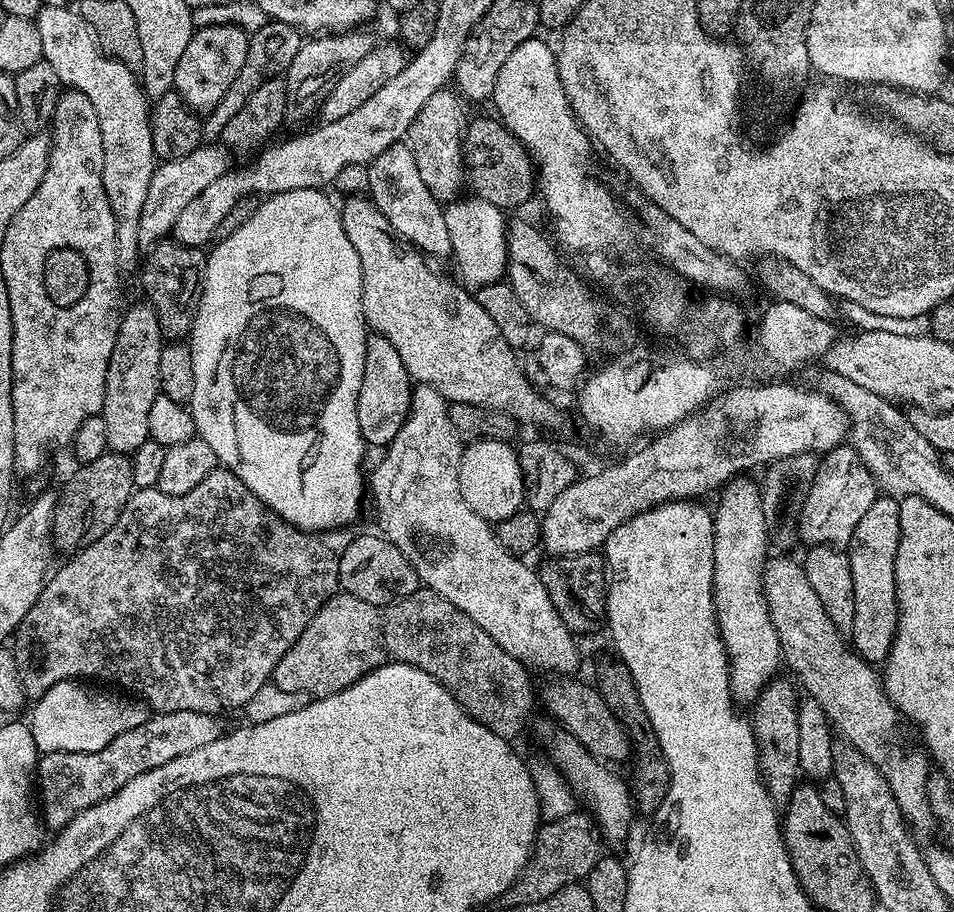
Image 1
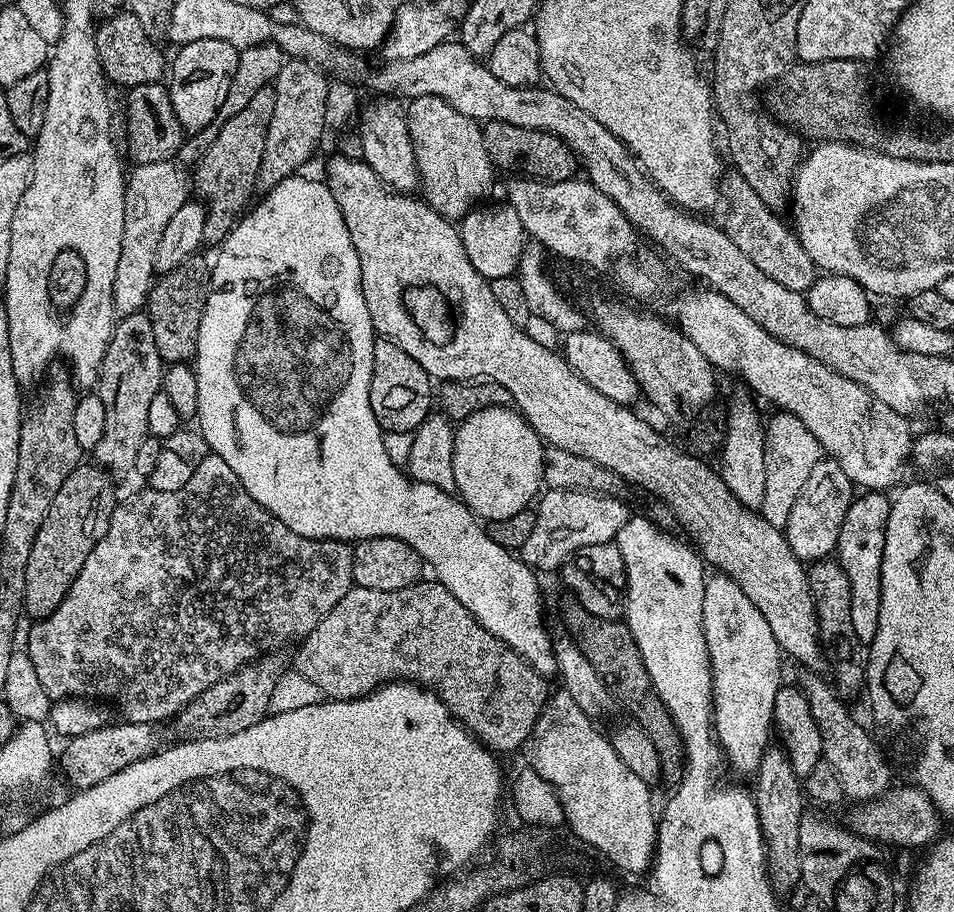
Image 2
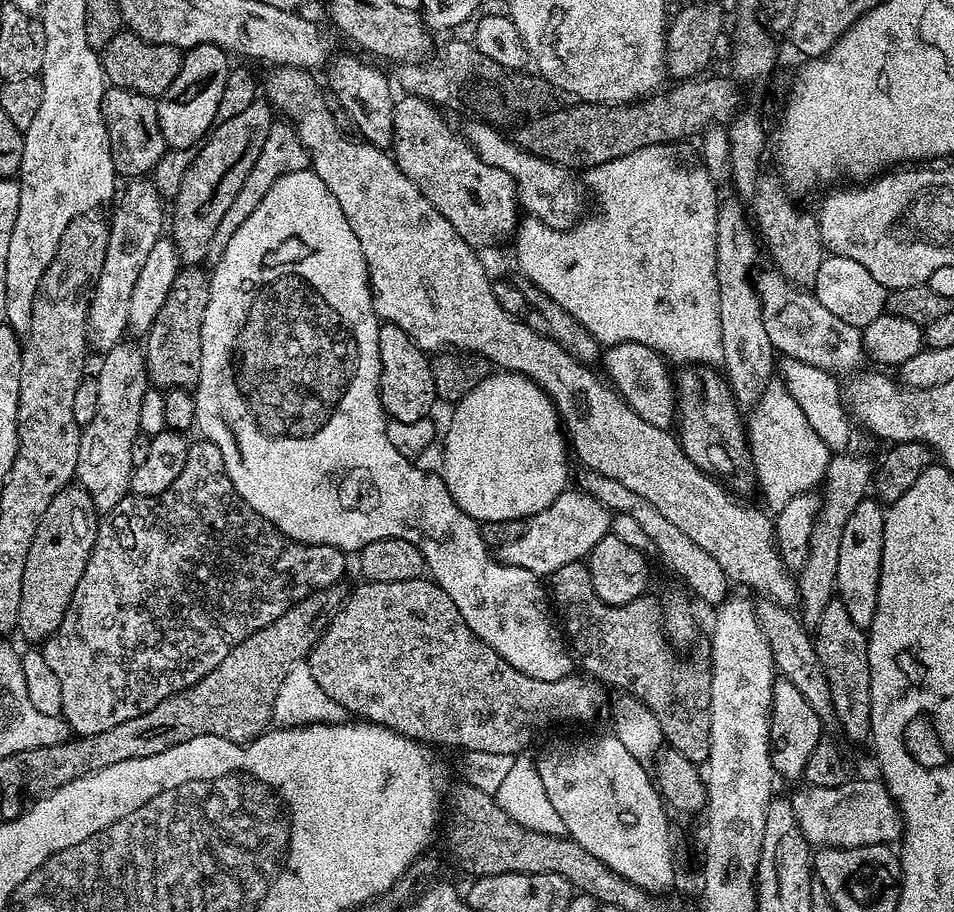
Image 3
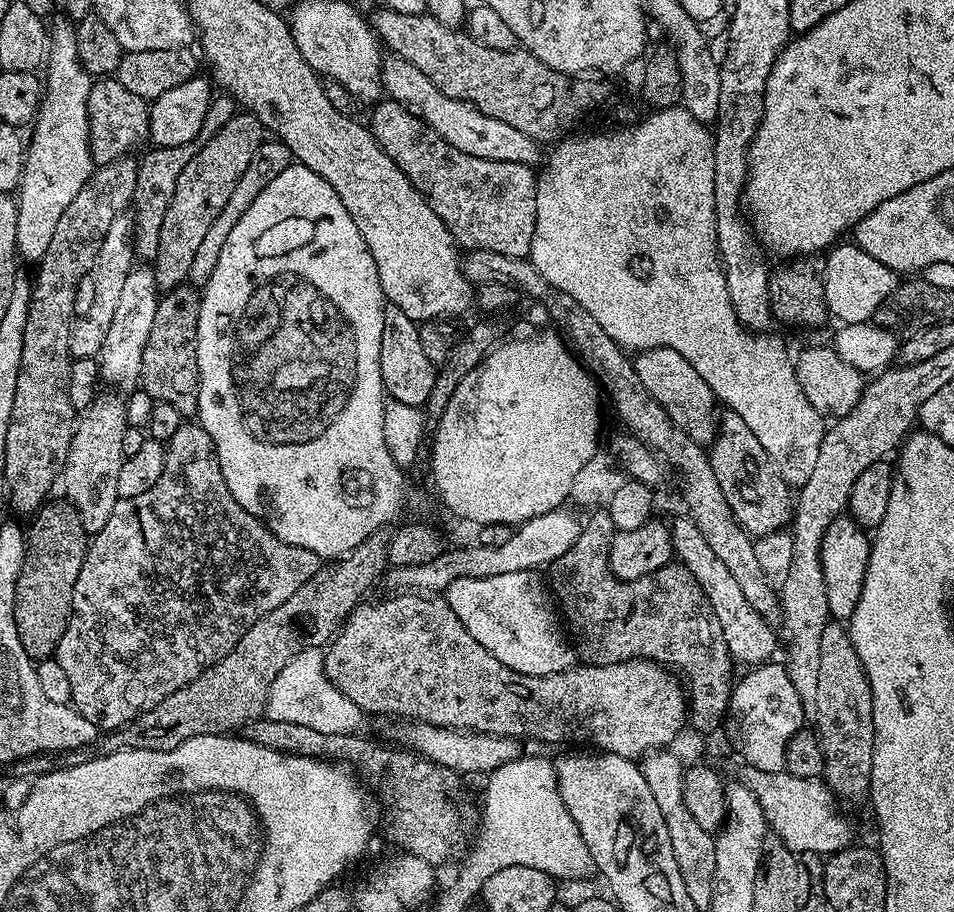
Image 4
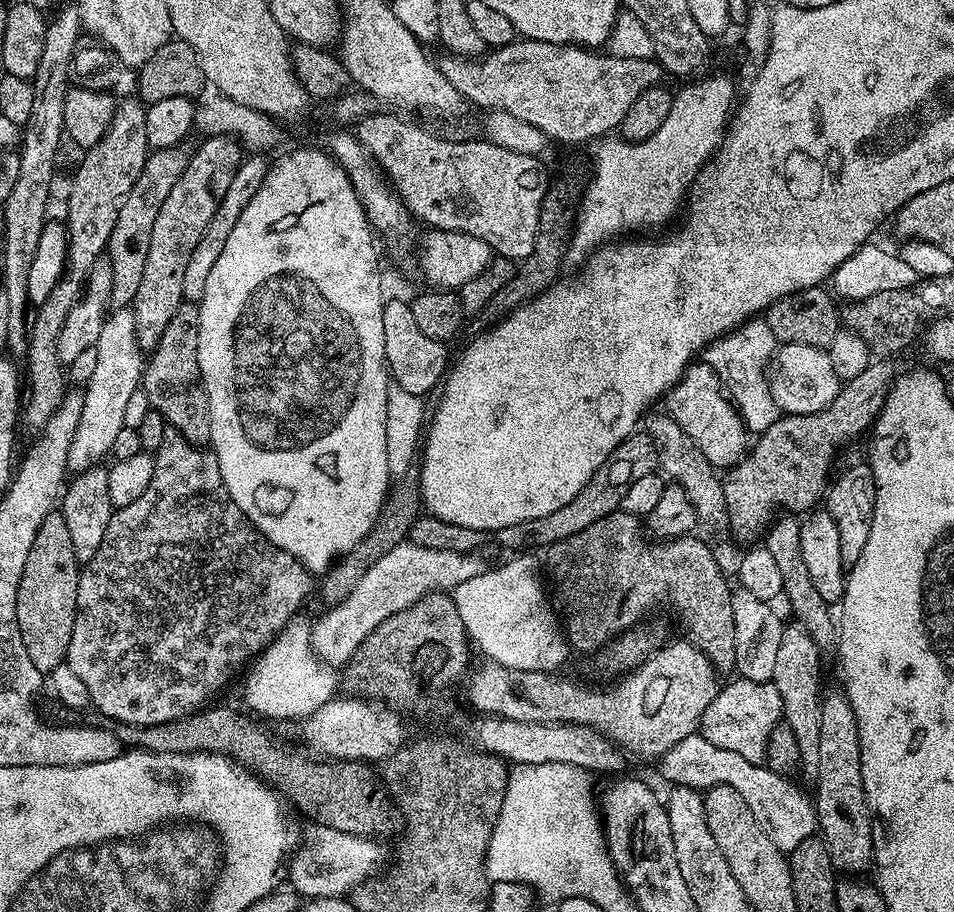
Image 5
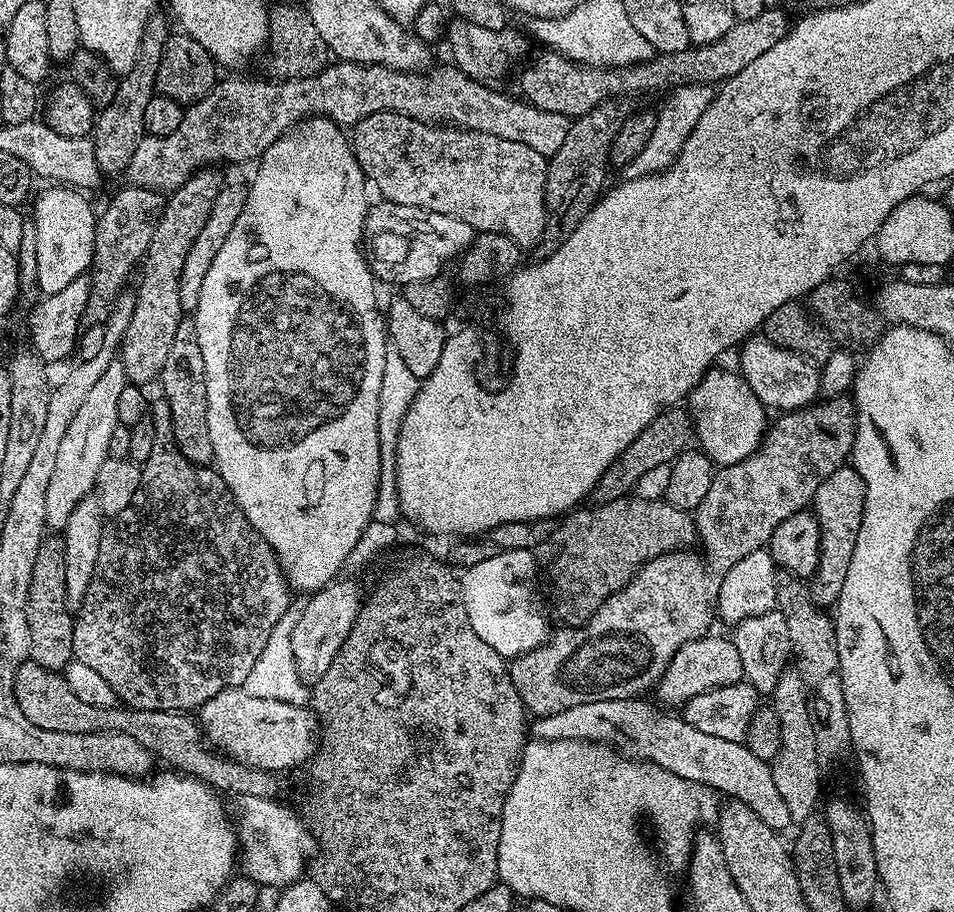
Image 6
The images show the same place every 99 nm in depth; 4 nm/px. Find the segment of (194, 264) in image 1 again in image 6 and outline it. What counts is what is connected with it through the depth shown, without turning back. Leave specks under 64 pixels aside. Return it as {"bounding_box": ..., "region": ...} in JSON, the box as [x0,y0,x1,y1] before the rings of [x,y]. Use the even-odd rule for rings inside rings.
{"bounding_box":[158,318,214,465],"region":[[[192,318],[181,319],[178,334],[170,345],[170,355],[166,366],[162,366],[158,385],[162,398],[170,406],[170,418],[174,422],[174,442],[191,464],[211,465],[214,461],[214,445],[210,443],[210,425],[206,422],[206,366],[202,362],[202,346],[198,346],[196,321]]]}

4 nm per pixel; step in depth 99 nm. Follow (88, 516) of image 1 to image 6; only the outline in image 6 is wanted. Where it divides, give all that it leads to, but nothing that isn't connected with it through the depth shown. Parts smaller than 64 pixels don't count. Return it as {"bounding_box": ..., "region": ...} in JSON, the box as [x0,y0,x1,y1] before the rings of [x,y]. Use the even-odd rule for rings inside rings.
{"bounding_box":[26,535,73,672],"region":[[[45,535],[34,557],[34,570],[30,570],[30,590],[26,598],[26,622],[28,623],[28,650],[30,659],[38,666],[52,672],[60,672],[71,662],[73,613],[66,602],[66,554],[59,535]]]}

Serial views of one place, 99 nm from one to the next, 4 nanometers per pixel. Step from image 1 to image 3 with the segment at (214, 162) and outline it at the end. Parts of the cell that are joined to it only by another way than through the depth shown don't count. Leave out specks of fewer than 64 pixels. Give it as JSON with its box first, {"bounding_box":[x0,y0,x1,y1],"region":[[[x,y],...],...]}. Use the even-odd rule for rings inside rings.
{"bounding_box":[86,178,166,354],"region":[[[132,178],[125,184],[128,185],[125,188],[123,185],[115,201],[116,213],[108,224],[106,262],[102,262],[102,270],[91,289],[88,301],[86,338],[89,349],[97,354],[109,352],[114,345],[125,339],[130,316],[130,297],[138,282],[138,273],[146,263],[154,242],[161,240],[166,232],[166,204],[153,181],[148,178]]]}

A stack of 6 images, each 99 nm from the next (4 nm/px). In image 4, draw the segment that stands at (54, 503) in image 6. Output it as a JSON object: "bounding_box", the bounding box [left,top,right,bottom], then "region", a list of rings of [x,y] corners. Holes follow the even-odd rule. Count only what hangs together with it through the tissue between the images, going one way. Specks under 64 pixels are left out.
{"bounding_box":[98,267,160,394],"region":[[[133,267],[132,273],[126,278],[114,322],[110,322],[110,331],[106,334],[106,342],[98,357],[100,379],[109,389],[127,394],[139,385],[142,350],[146,350],[146,338],[150,338],[150,326],[154,326],[154,314],[159,305],[160,296],[151,267]]]}

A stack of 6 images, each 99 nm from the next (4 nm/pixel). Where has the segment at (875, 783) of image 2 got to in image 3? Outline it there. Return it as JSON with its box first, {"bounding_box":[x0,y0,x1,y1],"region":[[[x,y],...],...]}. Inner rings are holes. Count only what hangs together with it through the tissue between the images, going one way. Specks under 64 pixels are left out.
{"bounding_box":[754,598,835,725],"region":[[[767,598],[757,599],[754,607],[756,617],[760,619],[762,634],[766,634],[766,642],[772,651],[777,673],[783,679],[794,682],[802,698],[806,698],[806,703],[814,709],[814,714],[818,714],[821,725],[835,725],[834,702],[830,702],[830,682],[826,682],[826,670],[822,670],[813,637],[802,623],[801,617],[795,611],[783,608],[781,604],[775,604]]]}

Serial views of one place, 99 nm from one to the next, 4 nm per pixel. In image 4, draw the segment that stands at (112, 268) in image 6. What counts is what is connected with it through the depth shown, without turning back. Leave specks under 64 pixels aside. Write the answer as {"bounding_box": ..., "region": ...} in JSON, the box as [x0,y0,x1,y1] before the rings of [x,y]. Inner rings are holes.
{"bounding_box":[132,94,238,262],"region":[[[227,94],[215,95],[212,99],[210,109],[206,112],[205,121],[198,134],[183,146],[151,147],[143,158],[139,159],[136,171],[135,194],[132,203],[132,217],[134,221],[133,245],[135,255],[144,262],[156,259],[158,252],[158,239],[162,228],[166,210],[169,208],[170,200],[177,189],[179,174],[182,174],[191,158],[201,152],[202,146],[206,144],[226,124],[232,120],[238,110],[238,105],[231,96]]]}

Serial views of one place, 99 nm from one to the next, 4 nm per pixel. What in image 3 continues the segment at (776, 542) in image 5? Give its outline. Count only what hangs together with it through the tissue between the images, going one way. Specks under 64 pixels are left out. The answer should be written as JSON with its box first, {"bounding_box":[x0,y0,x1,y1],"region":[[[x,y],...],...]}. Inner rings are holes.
{"bounding_box":[676,365,758,493],"region":[[[687,365],[677,373],[676,414],[678,417],[678,439],[684,447],[686,458],[694,462],[703,472],[715,476],[733,493],[755,493],[758,488],[756,467],[752,464],[750,436],[746,431],[746,420],[740,406],[732,397],[732,388],[725,375],[713,365]]]}

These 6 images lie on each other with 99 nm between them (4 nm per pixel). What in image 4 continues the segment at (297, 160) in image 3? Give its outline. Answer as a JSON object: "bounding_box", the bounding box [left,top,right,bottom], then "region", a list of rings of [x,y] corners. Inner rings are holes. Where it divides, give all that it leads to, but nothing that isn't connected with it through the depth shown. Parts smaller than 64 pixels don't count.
{"bounding_box":[187,142,293,286],"region":[[[265,142],[258,150],[254,150],[254,158],[250,158],[250,166],[246,166],[246,174],[242,174],[230,198],[226,198],[226,206],[222,206],[222,214],[218,214],[218,218],[210,222],[210,230],[206,230],[206,235],[202,237],[202,243],[198,246],[198,255],[190,266],[187,283],[203,286],[210,282],[210,274],[214,274],[214,266],[218,266],[218,258],[222,255],[222,246],[226,246],[226,238],[230,238],[230,230],[238,226],[238,218],[242,218],[242,214],[246,214],[246,210],[254,206],[254,198],[258,198],[258,194],[262,194],[262,190],[266,190],[266,186],[270,186],[270,182],[274,182],[274,178],[278,178],[278,174],[282,174],[282,170],[286,170],[293,162],[291,150],[279,142]]]}

